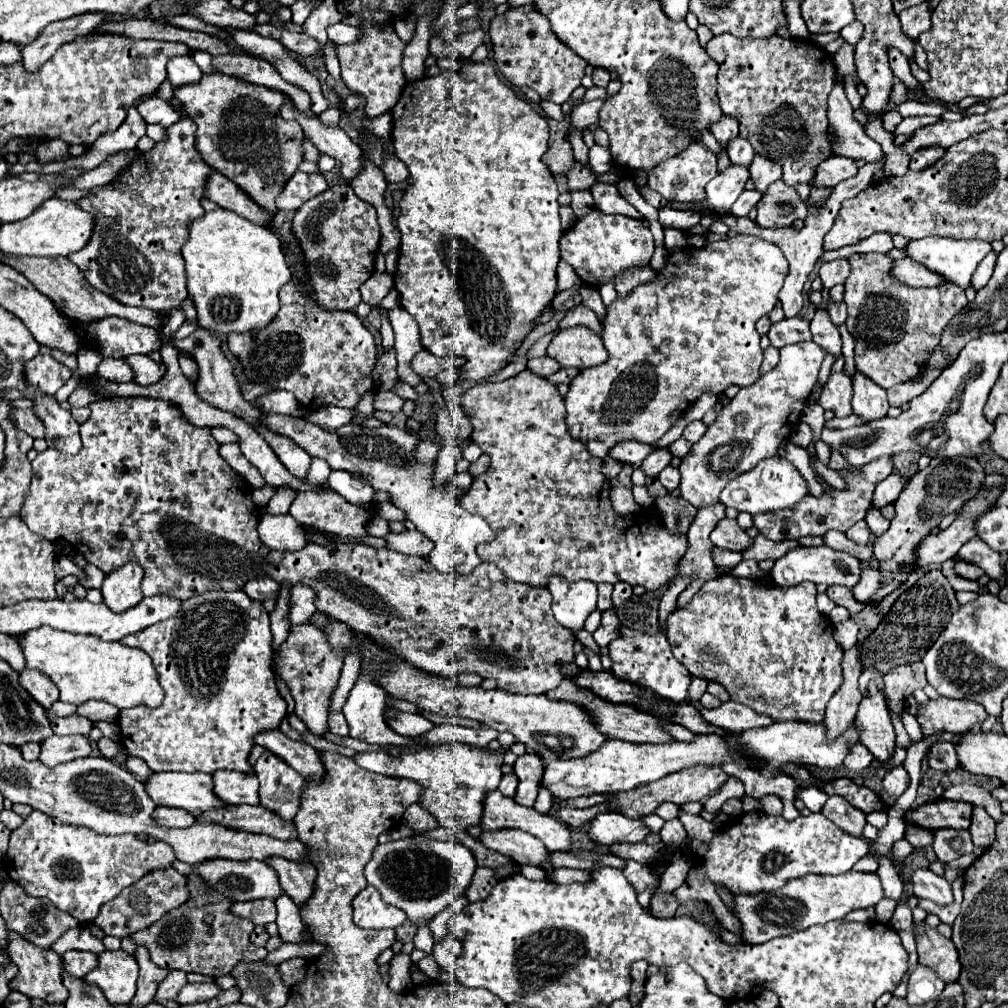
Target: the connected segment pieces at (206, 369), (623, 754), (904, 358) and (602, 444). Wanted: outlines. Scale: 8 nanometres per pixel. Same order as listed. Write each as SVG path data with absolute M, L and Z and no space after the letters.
M198 326L188 338L184 340L173 340L171 343L175 348L181 351L185 351L194 356L194 360L198 362L200 366L200 378L198 378L198 384L196 384L196 392L202 400L206 400L208 404L216 406L216 408L222 408L226 412L244 412L244 416L248 416L248 420L256 420L256 412L260 412L258 408L254 408L252 404L248 404L246 400L242 400L240 392L238 392L238 382L232 374L232 364L228 362L228 358L224 356L222 352L222 344L220 340L206 328Z
M800 720L794 722L776 722L768 728L754 728L752 732L730 734L728 740L720 736L696 736L692 744L672 742L672 744L632 744L624 740L610 740L604 748L590 752L584 758L576 760L556 760L548 762L544 768L544 776L540 786L552 792L552 798L570 800L578 796L590 794L608 794L608 792L628 792L640 784L648 784L660 780L672 772L690 768L690 766L716 766L724 760L732 760L742 768L752 768L754 762L762 762L758 772L774 778L784 764L800 764L800 766L816 766L822 770L840 768L850 746L858 742L856 724L852 724L842 736L836 740L826 738L824 722L804 724Z
M854 254L850 258L850 264L852 272L844 284L844 302L848 306L846 326L856 338L856 368L882 388L890 388L894 384L916 378L920 374L920 368L928 364L934 348L940 344L940 336L948 322L968 306L964 290L952 282L934 288L906 286L890 274L894 260L886 254Z
M736 234L736 236L730 236L728 240L722 240L722 242L708 242L700 250L690 250L690 254L688 254L688 250L668 254L666 266L656 274L656 278L650 284L642 284L642 286L634 288L626 298L620 298L620 296L614 298L614 302L606 308L606 316L600 324L602 324L602 340L604 340L606 350L610 352L610 360L600 364L600 366L594 366L594 368L584 368L584 372L580 372L570 382L570 390L564 398L566 400L566 424L570 428L570 434L576 440L582 440L584 446L588 448L588 452L592 452L592 456L606 458L608 448L612 448L620 440L638 440L638 442L654 444L658 438L662 438L672 428L672 424L704 392L718 396L730 384L736 384L740 388L754 384L760 378L760 364L762 364L762 348L760 348L760 334L756 332L756 320L762 318L764 314L768 314L776 306L780 284L784 284L786 274L788 274L788 262L784 260L784 254L780 252L780 248L772 242L764 242L756 236L746 236L746 234Z

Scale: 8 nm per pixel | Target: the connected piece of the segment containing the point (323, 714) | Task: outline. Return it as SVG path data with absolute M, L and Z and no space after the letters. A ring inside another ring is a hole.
M300 624L300 628L294 626L290 630L290 636L284 640L284 644L276 652L276 672L292 690L292 698L296 702L294 714L318 738L324 738L328 734L328 722L326 722L328 708L330 708L332 692L338 686L342 664L344 664L344 656L334 652L324 632L320 632L312 624Z

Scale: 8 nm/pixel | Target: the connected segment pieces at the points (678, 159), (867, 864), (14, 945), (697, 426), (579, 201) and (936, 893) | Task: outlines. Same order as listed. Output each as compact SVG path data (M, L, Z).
M692 142L686 150L676 154L670 160L662 160L648 172L648 188L662 194L674 202L704 202L706 200L706 184L716 176L716 154L710 152L702 142Z
M868 854L866 858L862 858L860 862L854 864L854 870L856 872L876 872L878 870L878 858L872 856L872 854Z
M10 932L10 942L8 942L8 956L18 964L20 972L18 976L8 984L10 990L16 990L20 994L26 994L28 998L42 998L48 1004L64 1004L68 1000L68 990L64 988L62 980L60 980L60 972L62 972L62 958L56 956L56 952L52 950L42 950L36 948L34 944L28 944L26 940L20 940L20 936L16 936L14 932Z
M696 420L696 422L690 422L686 428L684 428L684 432L682 432L682 436L688 440L688 442L698 442L702 436L704 436L704 432L706 432L706 426L700 422L700 420Z
M588 190L582 192L572 192L572 210L576 214L576 218L586 216L592 210L592 194Z
M920 868L912 876L912 890L920 898L928 898L936 904L950 904L952 902L952 888L946 878L934 874L928 868Z

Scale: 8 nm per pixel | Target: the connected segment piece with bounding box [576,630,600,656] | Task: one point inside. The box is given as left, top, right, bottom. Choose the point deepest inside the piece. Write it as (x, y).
(585, 637)

